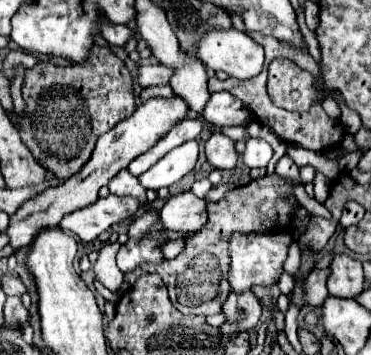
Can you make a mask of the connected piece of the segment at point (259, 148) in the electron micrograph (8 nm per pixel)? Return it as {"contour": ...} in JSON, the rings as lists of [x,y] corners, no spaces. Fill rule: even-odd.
{"contour":[[[250,139],[246,143],[246,151],[244,151],[244,163],[248,167],[266,167],[272,159],[274,151],[270,147],[270,143],[266,143],[264,139]]]}

